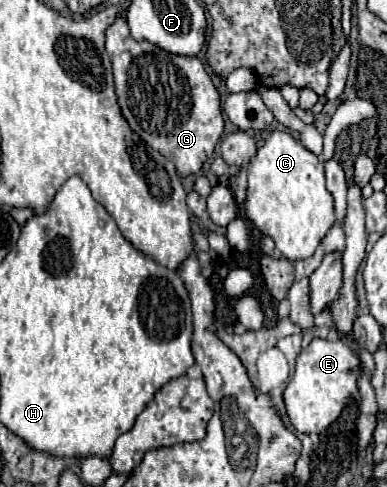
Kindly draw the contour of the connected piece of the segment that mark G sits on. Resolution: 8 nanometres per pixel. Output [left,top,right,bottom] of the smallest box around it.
[105,18,225,178]

